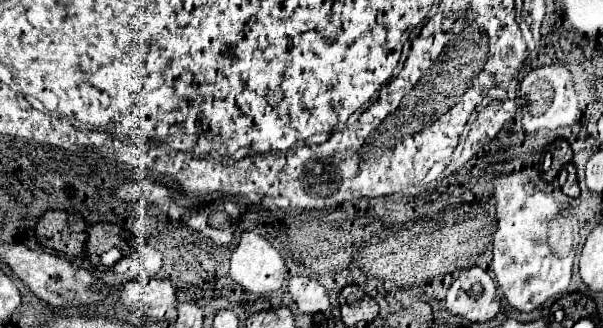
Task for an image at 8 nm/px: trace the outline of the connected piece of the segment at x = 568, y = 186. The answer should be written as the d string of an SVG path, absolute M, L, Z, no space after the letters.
M567 164L567 166L561 168L559 184L561 184L561 190L567 196L579 196L579 182L577 182L577 174L575 174L575 166L573 164Z

